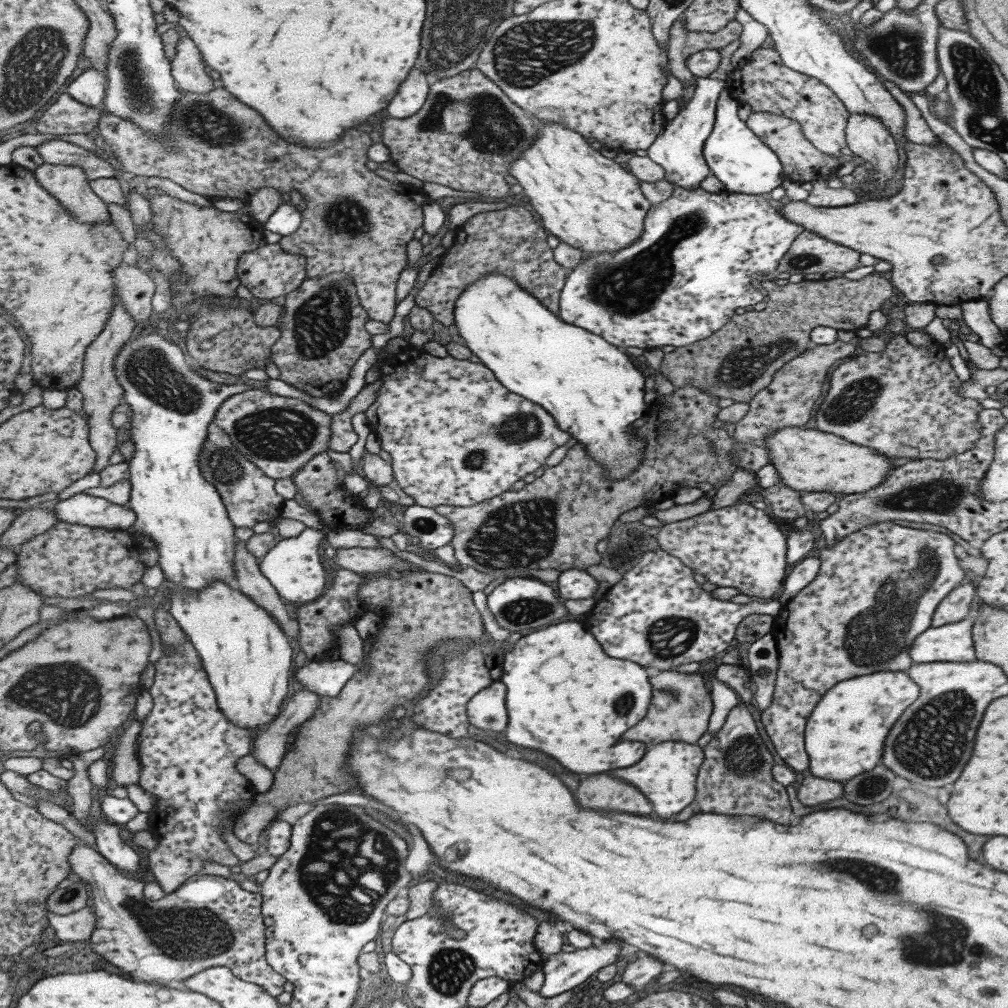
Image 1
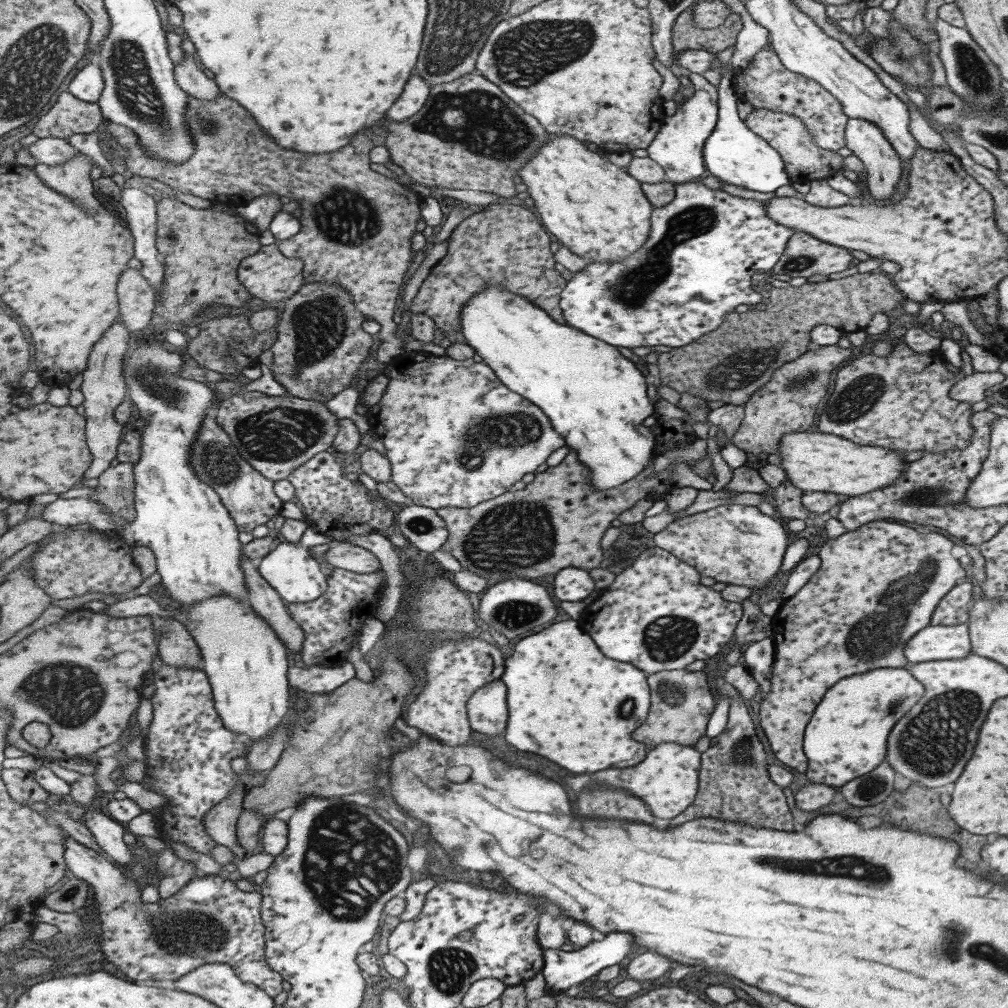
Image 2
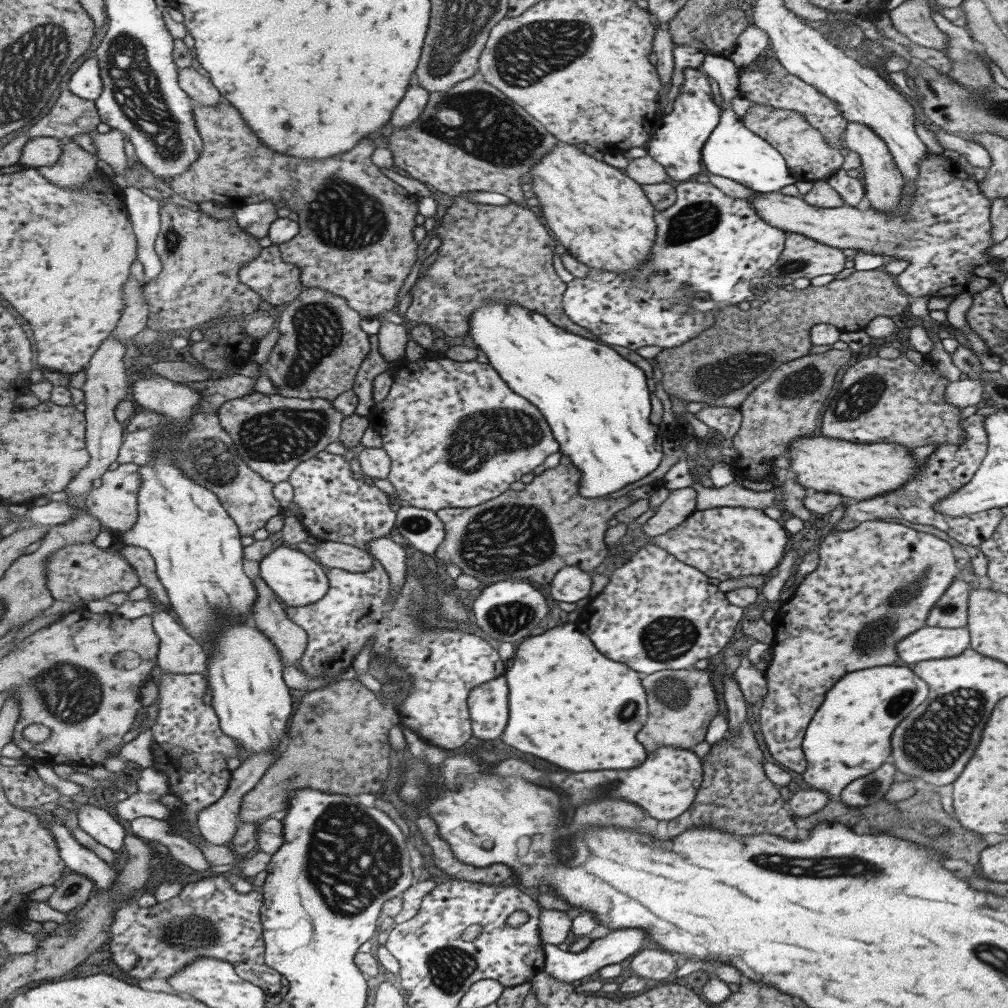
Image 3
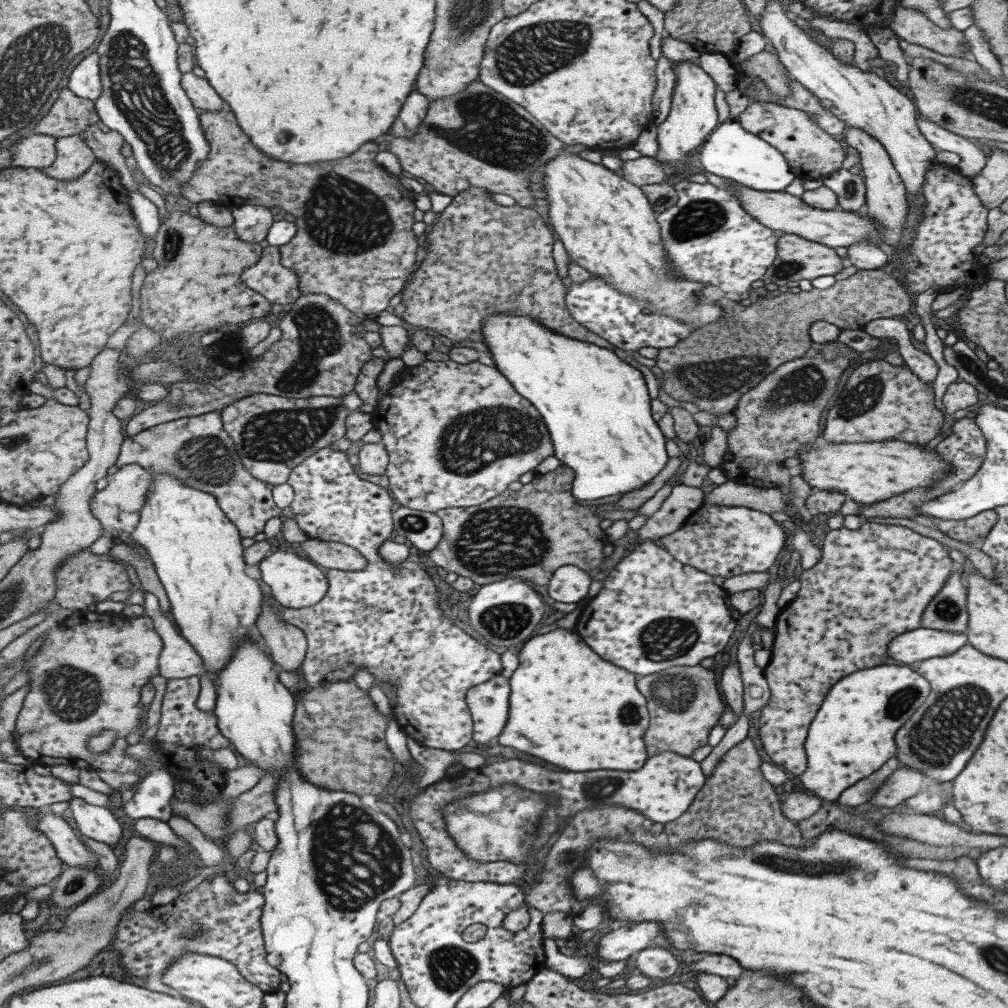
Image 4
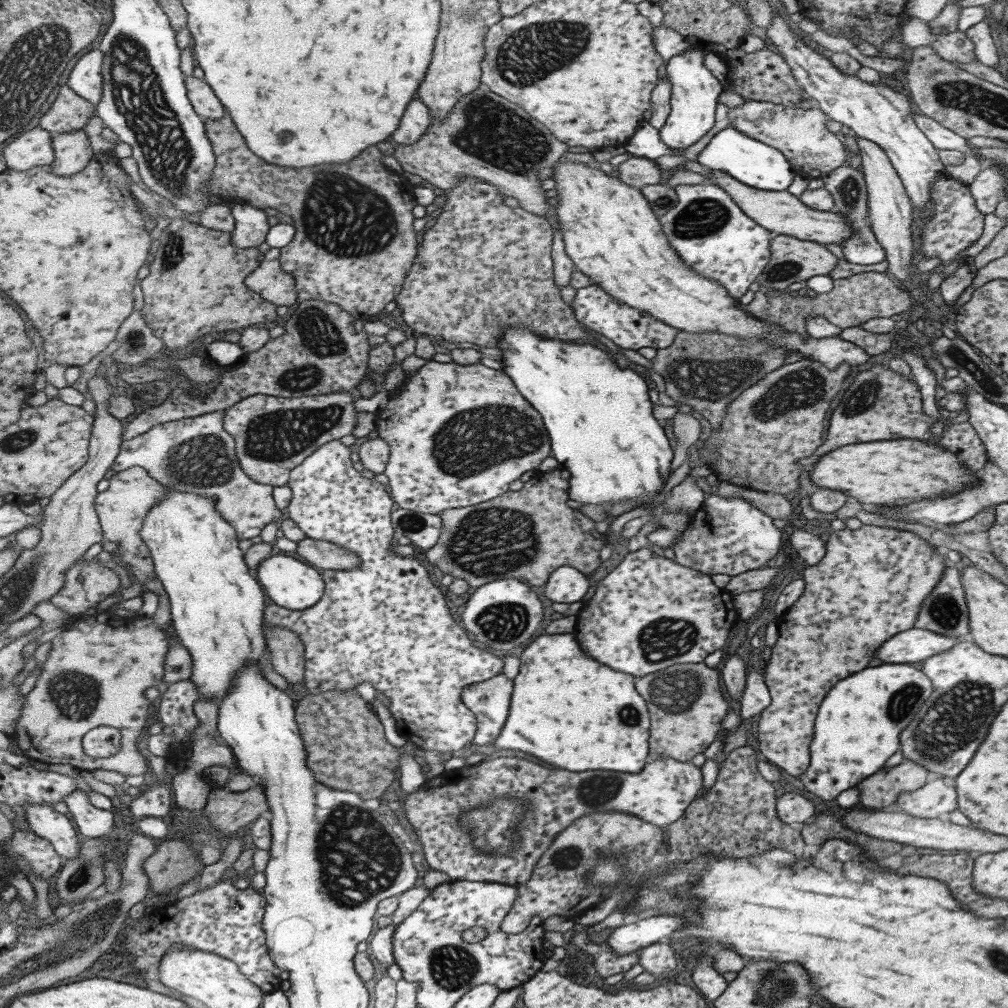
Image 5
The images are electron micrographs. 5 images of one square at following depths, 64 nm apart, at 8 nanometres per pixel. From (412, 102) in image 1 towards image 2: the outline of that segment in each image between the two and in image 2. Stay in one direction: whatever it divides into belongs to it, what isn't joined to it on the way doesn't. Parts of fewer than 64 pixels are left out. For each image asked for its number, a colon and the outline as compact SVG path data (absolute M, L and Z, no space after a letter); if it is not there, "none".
2: M417 72L415 76L411 76L409 84L405 86L403 96L397 100L397 104L393 104L393 108L389 110L389 118L393 122L405 122L413 116L417 116L425 104L429 102L429 98L433 96L433 86L429 86Z

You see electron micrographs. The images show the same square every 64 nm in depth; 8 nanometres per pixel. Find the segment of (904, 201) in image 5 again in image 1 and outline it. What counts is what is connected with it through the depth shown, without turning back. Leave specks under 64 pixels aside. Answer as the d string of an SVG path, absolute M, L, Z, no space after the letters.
M851 112L845 126L845 142L857 162L865 162L867 168L875 170L875 180L879 184L891 180L899 158L895 138L879 116Z

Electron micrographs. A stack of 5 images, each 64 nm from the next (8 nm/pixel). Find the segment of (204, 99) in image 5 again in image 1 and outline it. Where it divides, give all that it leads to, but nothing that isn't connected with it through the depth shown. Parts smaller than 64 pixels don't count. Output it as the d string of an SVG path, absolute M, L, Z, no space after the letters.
M181 34L177 42L177 54L173 58L173 76L177 78L177 86L189 92L213 92L215 80L209 76L211 68L193 38Z

